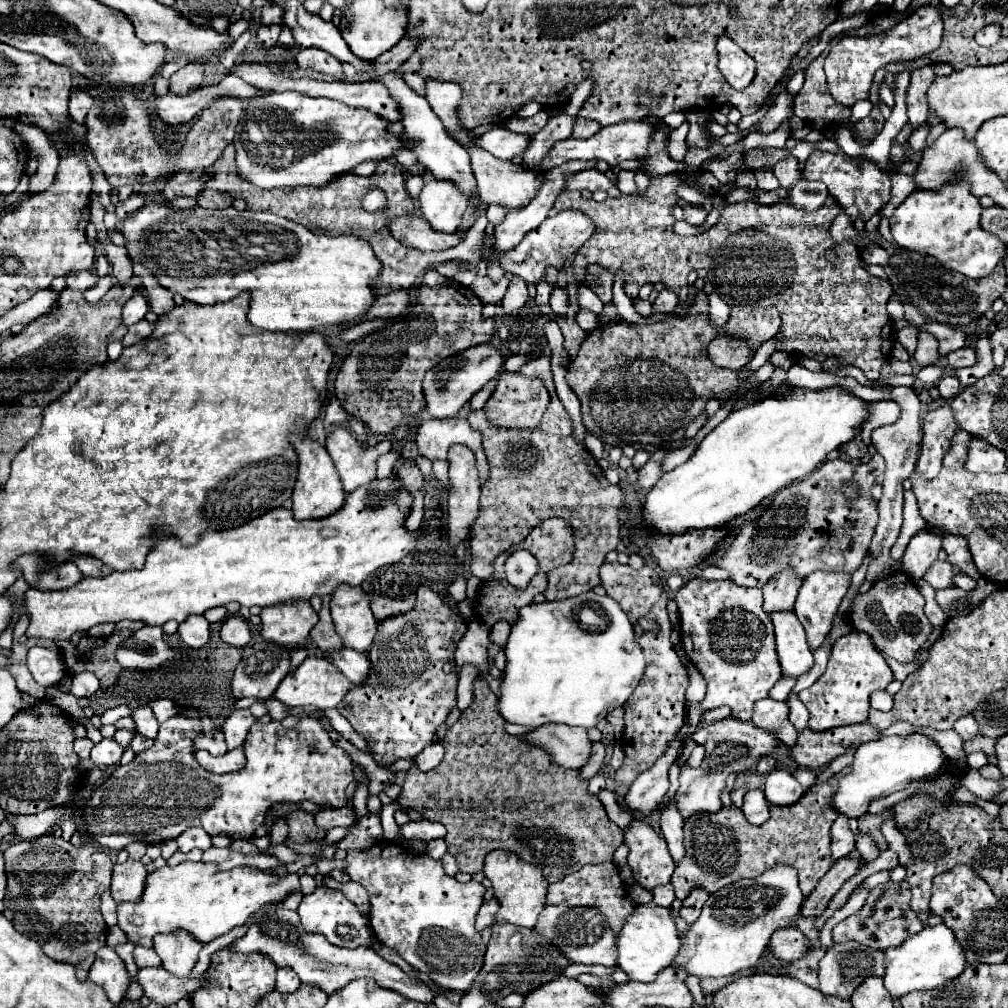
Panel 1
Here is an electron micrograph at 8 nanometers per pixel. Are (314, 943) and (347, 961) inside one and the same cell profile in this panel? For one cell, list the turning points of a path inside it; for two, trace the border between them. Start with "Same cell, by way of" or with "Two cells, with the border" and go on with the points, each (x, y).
Same cell, by way of (331, 959)

